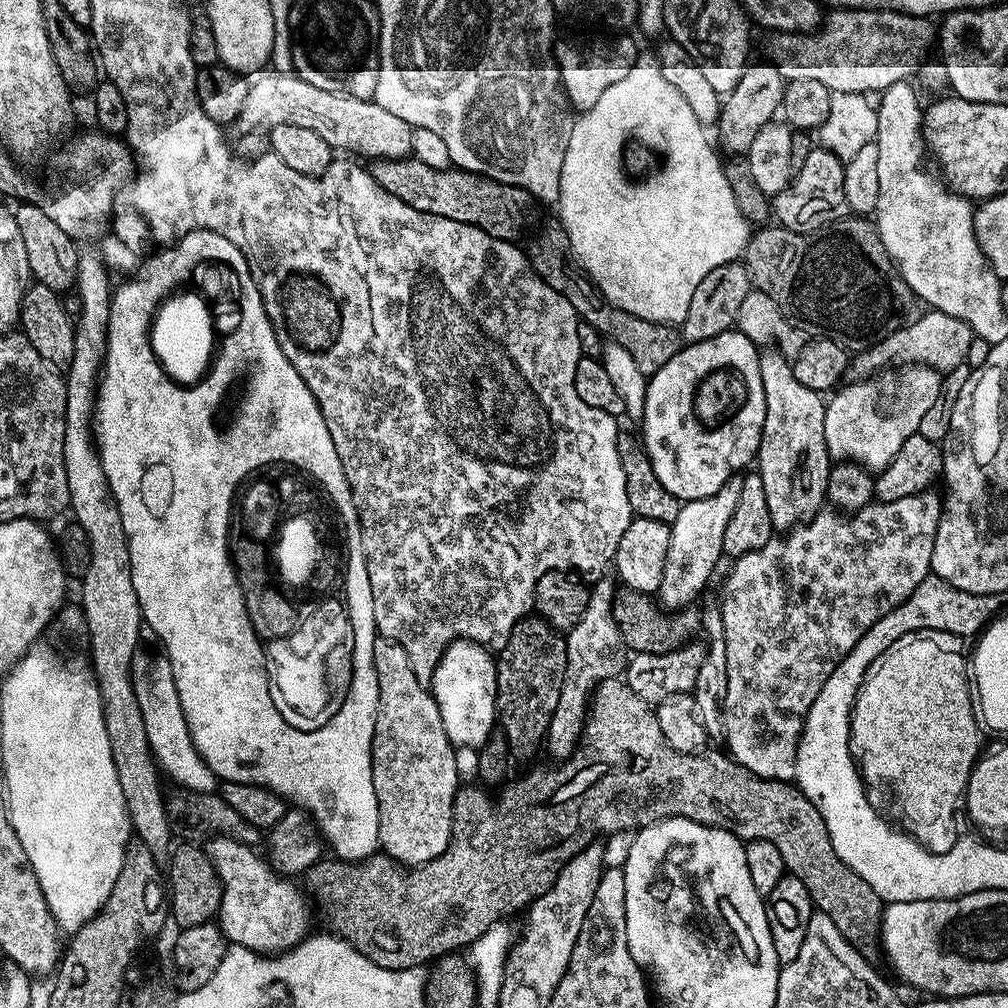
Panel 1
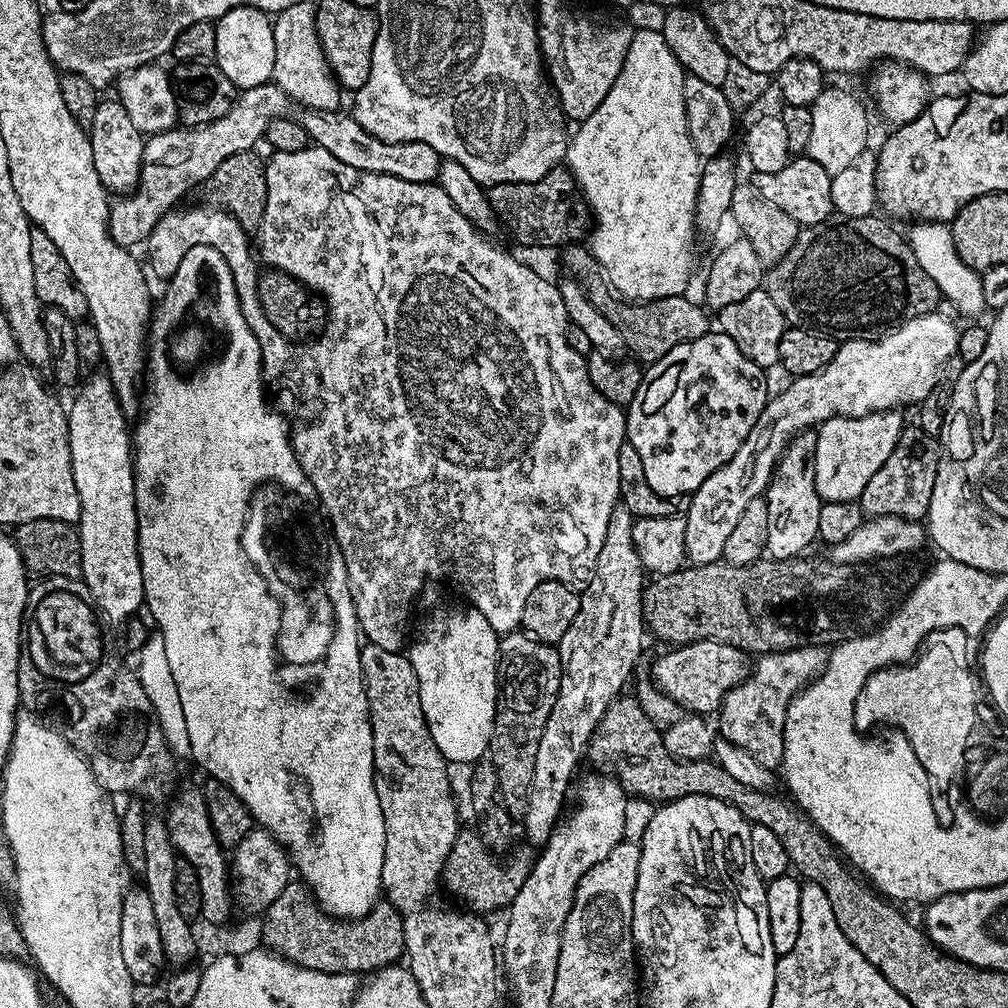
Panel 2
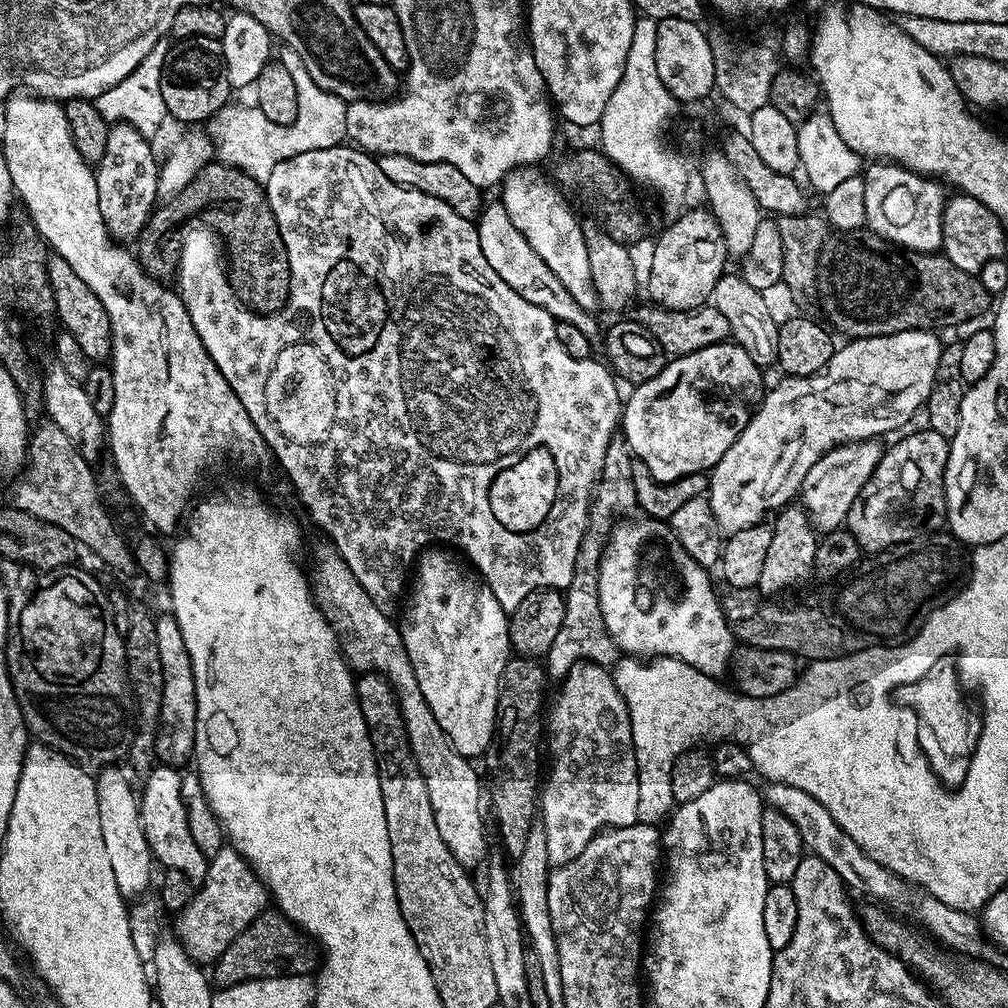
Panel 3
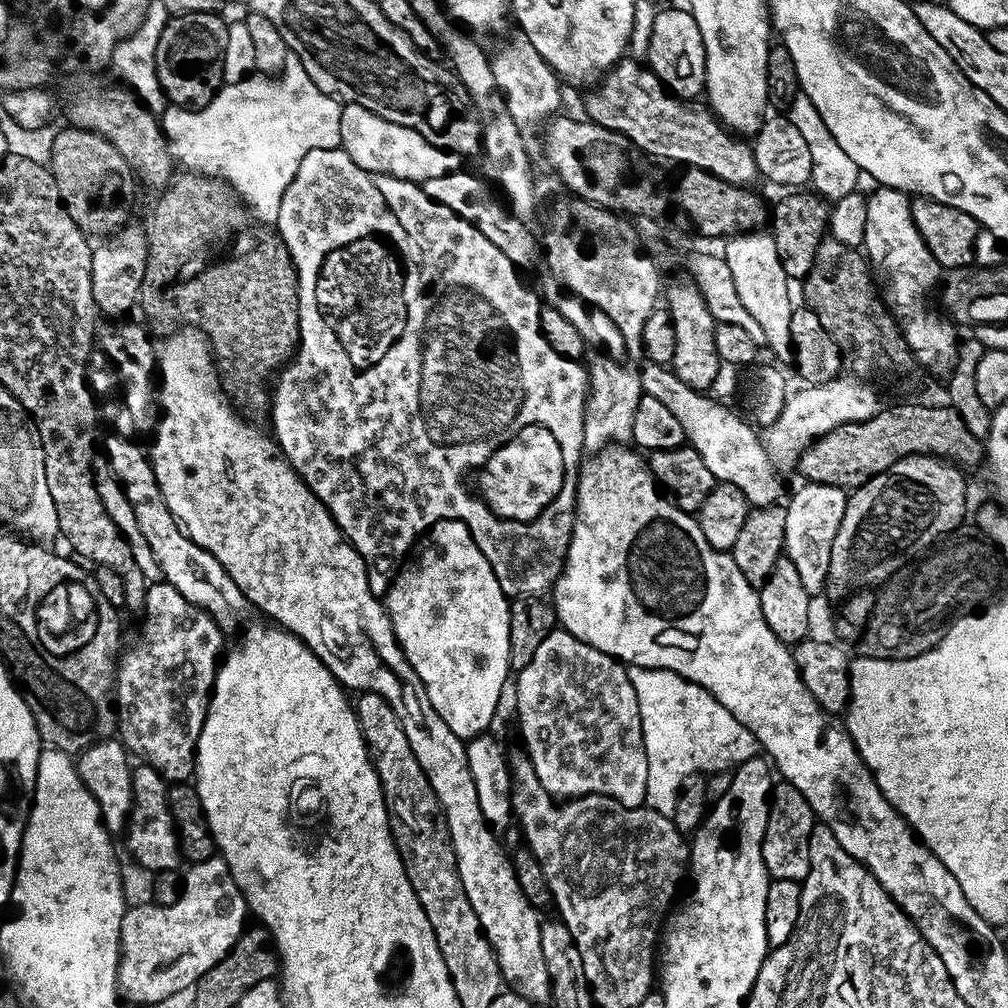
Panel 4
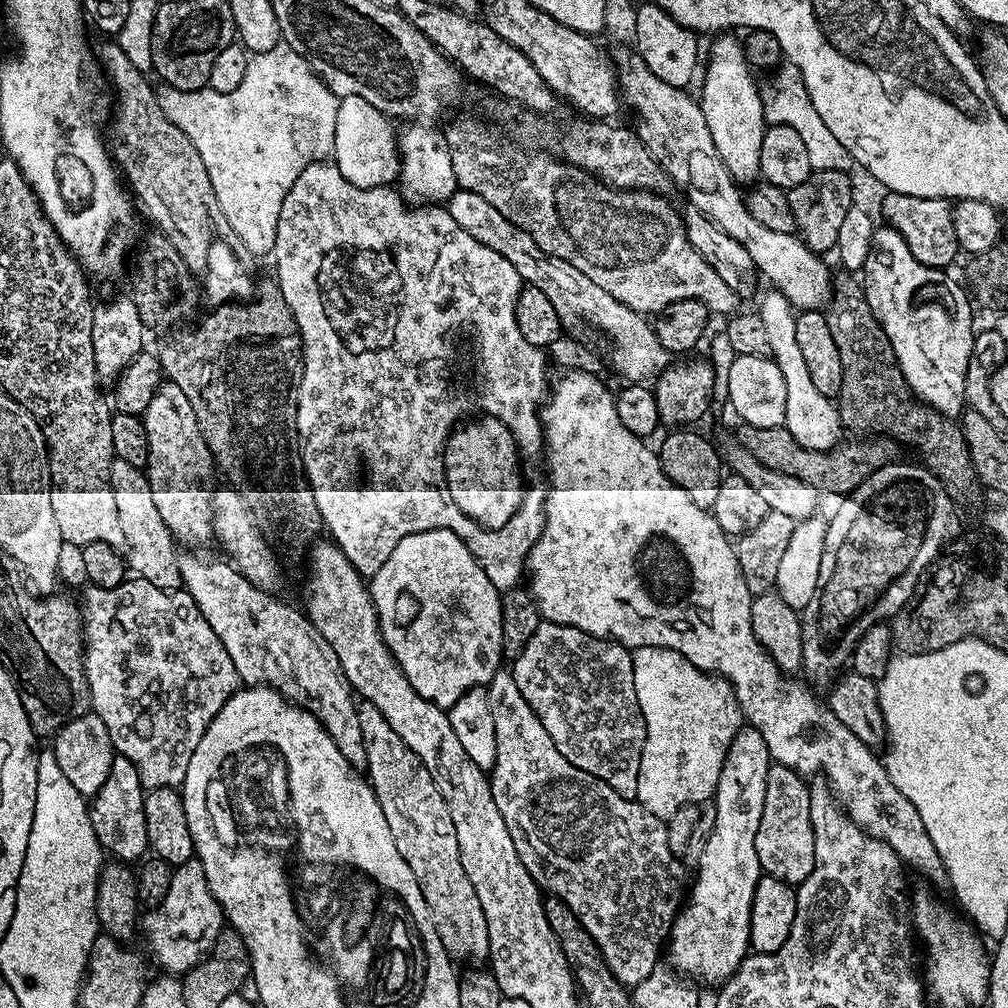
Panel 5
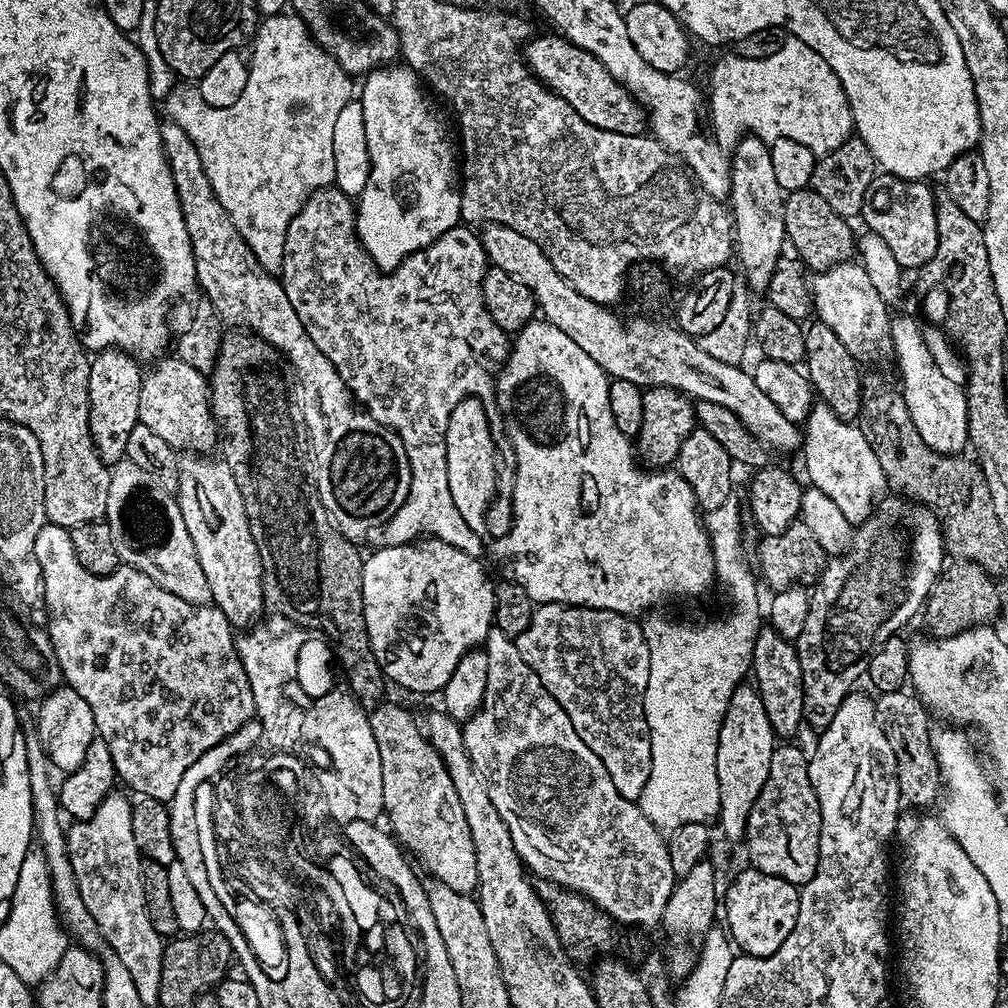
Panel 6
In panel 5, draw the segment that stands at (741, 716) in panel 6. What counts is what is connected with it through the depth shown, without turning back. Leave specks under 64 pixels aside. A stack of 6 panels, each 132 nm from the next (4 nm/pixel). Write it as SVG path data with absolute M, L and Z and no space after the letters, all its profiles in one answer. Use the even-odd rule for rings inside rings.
M751 726L741 727L730 742L730 750L724 759L722 774L714 785L714 803L716 806L716 821L714 830L706 842L706 850L702 854L698 867L695 869L696 881L691 881L686 903L676 914L670 933L670 948L672 944L672 960L675 971L691 978L693 981L705 980L708 984L719 985L736 973L736 968L744 961L750 952L750 914L754 902L756 883L762 875L758 854L756 853L756 835L758 822L762 822L762 806L766 802L766 774L770 757L768 747Z

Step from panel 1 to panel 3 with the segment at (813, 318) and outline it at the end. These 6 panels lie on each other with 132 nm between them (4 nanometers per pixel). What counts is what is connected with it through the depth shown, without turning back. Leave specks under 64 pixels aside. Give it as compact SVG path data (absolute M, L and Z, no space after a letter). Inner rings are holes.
M867 227L858 230L850 230L849 232L841 232L821 251L818 267L816 269L816 282L818 285L818 307L832 319L831 327L837 333L845 332L848 338L863 338L866 336L889 336L890 334L898 334L899 332L909 332L910 330L918 330L919 328L927 328L929 330L941 330L940 328L952 328L955 324L964 324L976 311L984 312L990 303L990 297L986 286L980 284L979 279L973 273L966 270L958 270L958 266L954 266L954 262L950 262L942 254L935 252L910 252L907 248L898 248L893 246L889 240L882 239L878 234L868 231Z

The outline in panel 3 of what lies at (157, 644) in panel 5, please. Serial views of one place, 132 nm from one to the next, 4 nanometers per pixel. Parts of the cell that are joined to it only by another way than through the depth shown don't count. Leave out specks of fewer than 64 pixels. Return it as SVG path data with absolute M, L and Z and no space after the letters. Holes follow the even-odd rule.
M165 614L156 620L158 630L158 650L162 654L162 706L160 707L160 725L156 735L156 759L169 766L181 766L193 759L196 746L196 691L194 690L194 670L186 642L182 642L182 630L176 617Z

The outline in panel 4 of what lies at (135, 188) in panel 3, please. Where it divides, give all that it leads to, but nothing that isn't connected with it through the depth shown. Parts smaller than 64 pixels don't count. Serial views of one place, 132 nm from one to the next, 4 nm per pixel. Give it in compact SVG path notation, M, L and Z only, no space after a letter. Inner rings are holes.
M125 223L102 244L93 247L91 256L91 296L95 309L106 318L120 318L139 301L148 252L148 233L145 225Z

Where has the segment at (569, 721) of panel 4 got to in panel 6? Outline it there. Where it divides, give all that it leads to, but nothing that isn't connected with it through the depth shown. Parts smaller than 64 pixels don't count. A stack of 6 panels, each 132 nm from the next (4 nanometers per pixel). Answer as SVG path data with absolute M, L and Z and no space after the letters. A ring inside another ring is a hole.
M541 604L515 642L526 666L538 674L542 686L574 722L578 738L602 758L614 790L622 798L639 801L646 790L646 778L650 778L652 751L644 713L650 650L643 627L636 623L631 616L601 608Z

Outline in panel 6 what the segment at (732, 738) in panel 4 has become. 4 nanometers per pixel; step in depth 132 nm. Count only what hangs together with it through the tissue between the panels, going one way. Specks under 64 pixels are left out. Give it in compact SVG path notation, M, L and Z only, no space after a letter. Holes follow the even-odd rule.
M709 515L706 527L712 542L712 558L716 563L716 580L728 587L732 613L713 624L675 624L660 616L642 624L650 650L650 682L644 695L644 713L650 730L652 765L650 778L646 778L646 790L642 790L638 803L640 811L654 822L661 834L671 834L678 830L678 826L687 824L708 824L710 818L707 816L716 818L720 815L718 778L714 775L720 721L734 690L749 675L754 642L762 627L762 600L760 604L760 596L756 593L757 577L754 574L752 577L740 550L740 520L736 516L724 515Z

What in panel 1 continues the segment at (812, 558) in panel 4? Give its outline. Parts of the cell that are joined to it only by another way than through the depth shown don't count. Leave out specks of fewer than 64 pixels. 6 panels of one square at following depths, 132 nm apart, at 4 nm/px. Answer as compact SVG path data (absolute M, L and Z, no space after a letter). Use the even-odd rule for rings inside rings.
M896 366L891 370L880 370L871 376L853 379L853 384L845 383L831 397L833 400L829 399L824 405L829 457L836 462L853 460L869 472L879 474L883 468L890 466L894 454L902 450L902 442L919 433L926 410L942 399L940 380L941 373L934 368Z

